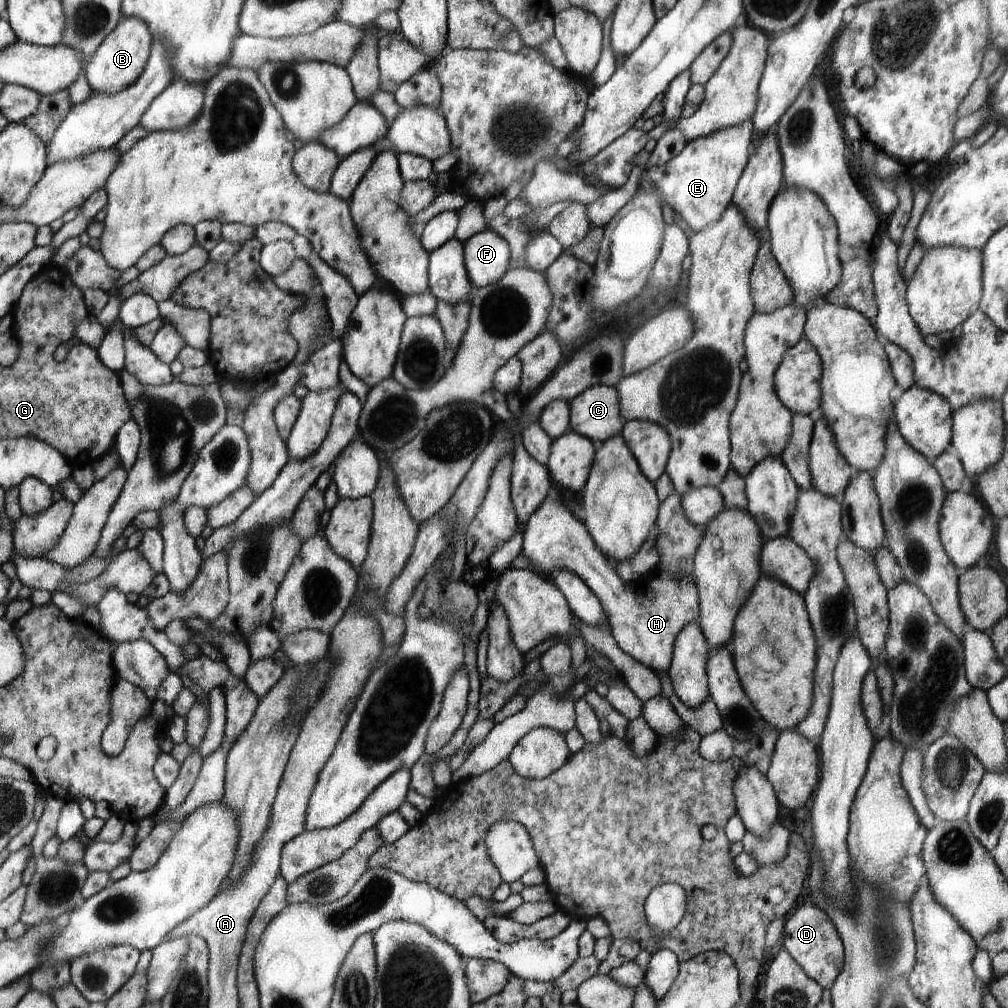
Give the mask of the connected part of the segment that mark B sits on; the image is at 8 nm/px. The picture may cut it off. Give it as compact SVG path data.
M135 17L123 19L122 24L105 38L104 44L84 66L84 73L94 94L115 95L133 85L144 73L152 52L153 41L152 32L145 20Z

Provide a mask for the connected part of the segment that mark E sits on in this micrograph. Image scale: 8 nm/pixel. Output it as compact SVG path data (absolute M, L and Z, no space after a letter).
M752 120L732 125L708 137L687 141L680 154L666 164L655 165L646 170L646 176L662 190L662 202L678 212L694 232L713 225L733 202L738 181L752 155L755 128Z

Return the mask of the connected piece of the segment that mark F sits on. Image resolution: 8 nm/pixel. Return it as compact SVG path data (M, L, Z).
M488 228L467 239L464 247L466 268L474 289L498 282L512 266L508 243Z

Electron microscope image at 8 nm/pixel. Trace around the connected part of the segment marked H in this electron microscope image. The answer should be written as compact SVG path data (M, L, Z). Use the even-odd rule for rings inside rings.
M554 495L544 498L542 504L530 515L523 529L523 547L521 551L536 567L532 570L538 574L550 573L554 576L558 569L571 570L583 579L597 595L601 605L608 614L608 624L617 645L634 660L651 668L656 674L668 673L672 668L674 643L677 634L688 624L697 623L699 617L699 594L694 580L687 575L678 579L664 567L641 575L637 582L625 582L601 550L595 545L587 526L573 513L571 508Z

